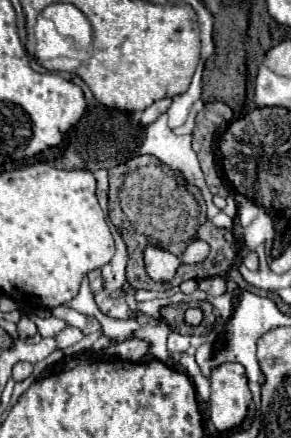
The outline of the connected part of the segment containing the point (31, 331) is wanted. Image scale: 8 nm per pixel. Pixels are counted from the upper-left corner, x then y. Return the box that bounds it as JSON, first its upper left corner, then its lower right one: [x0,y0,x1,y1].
[18,311,36,339]

